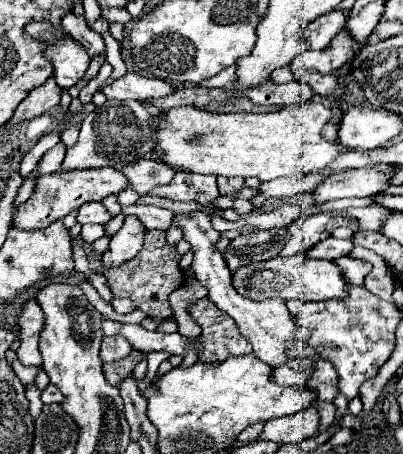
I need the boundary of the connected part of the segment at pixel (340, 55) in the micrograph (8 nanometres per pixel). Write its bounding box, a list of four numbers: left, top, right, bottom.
[291,28,363,74]

